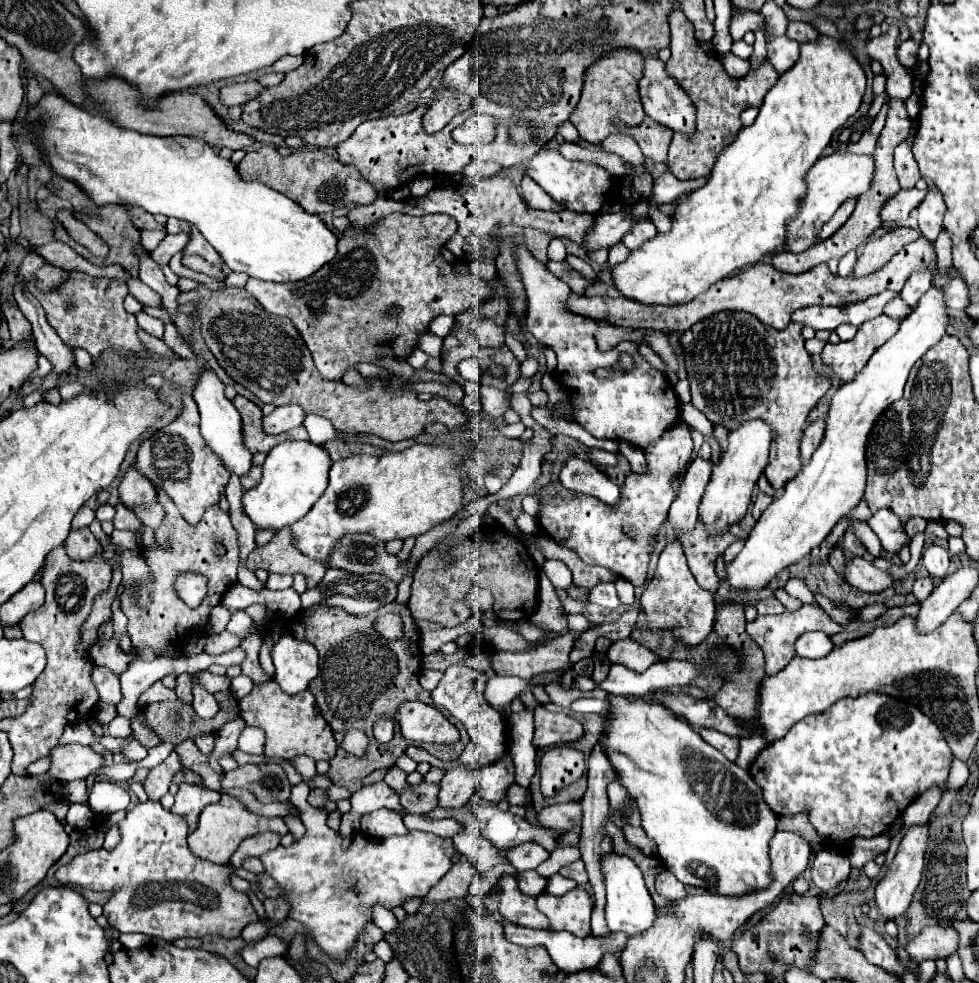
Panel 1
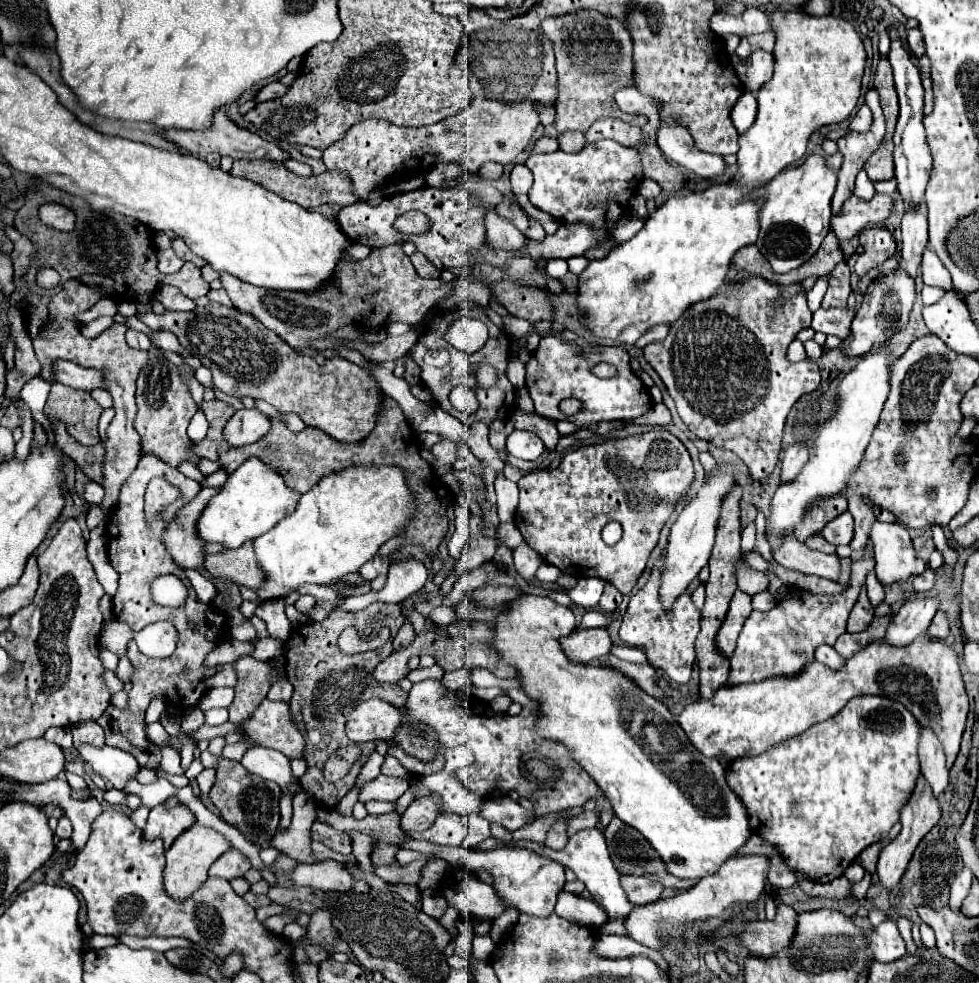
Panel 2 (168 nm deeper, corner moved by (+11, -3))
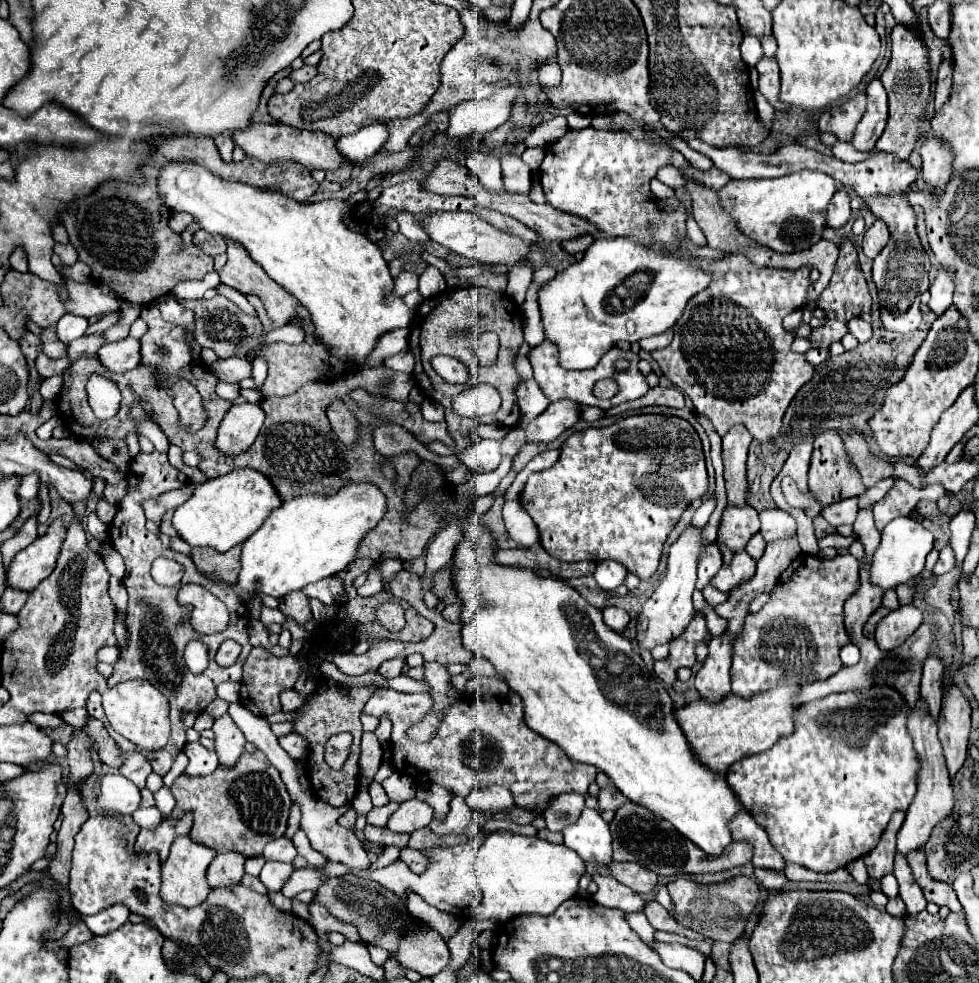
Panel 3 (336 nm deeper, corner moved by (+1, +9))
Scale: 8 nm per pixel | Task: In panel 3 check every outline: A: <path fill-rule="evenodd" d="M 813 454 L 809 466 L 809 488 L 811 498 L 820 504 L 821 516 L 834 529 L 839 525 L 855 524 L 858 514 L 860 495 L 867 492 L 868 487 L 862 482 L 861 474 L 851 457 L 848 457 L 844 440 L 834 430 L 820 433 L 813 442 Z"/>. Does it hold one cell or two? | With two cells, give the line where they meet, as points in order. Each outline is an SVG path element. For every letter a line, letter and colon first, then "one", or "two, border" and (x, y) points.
A: two, border (857, 498), (846, 497), (827, 504), (822, 508)

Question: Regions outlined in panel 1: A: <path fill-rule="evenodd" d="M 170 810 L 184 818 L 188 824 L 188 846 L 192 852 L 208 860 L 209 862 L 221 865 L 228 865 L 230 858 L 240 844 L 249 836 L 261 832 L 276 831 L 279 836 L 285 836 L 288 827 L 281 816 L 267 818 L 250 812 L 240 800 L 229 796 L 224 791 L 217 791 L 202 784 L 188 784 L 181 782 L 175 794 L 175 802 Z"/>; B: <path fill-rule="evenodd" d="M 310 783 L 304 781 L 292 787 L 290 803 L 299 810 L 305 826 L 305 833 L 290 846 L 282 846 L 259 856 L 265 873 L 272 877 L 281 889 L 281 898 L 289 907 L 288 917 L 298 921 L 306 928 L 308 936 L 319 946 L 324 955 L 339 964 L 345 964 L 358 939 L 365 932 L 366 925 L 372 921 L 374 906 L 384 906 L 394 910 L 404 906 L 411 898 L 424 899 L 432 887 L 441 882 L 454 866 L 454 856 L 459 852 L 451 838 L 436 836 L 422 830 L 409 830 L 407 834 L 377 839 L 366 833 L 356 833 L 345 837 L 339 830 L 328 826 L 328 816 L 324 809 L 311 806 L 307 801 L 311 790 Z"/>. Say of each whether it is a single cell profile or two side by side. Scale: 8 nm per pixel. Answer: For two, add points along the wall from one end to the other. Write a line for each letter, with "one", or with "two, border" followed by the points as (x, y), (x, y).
A: two, border (222, 791), (217, 801), (209, 803), (199, 813), (197, 826), (189, 833)
B: one

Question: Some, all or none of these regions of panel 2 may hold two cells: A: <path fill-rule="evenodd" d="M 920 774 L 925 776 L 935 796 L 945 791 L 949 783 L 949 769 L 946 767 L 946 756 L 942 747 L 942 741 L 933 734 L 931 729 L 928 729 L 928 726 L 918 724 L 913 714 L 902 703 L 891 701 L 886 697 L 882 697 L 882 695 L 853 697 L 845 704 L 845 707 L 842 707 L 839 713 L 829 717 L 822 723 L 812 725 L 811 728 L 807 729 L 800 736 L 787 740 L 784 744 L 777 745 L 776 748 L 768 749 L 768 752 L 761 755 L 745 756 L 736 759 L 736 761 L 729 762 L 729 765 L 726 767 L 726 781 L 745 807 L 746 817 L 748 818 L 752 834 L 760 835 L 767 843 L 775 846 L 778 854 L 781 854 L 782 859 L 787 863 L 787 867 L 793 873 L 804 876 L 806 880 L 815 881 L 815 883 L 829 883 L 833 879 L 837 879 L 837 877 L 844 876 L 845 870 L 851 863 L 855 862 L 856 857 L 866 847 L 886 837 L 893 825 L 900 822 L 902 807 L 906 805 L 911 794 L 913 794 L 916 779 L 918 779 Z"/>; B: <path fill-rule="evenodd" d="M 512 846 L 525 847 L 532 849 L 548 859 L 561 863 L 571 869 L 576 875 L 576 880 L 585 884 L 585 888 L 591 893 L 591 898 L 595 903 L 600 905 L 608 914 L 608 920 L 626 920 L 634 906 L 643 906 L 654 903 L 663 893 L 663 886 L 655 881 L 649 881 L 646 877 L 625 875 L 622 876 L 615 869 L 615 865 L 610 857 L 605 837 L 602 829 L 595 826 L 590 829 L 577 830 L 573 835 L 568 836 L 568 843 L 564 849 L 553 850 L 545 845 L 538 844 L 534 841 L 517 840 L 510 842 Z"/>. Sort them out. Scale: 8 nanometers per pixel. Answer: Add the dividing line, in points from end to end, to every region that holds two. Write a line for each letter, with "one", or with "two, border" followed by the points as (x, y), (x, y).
A: two, border (918, 724), (917, 758), (920, 773)
B: two, border (622, 876), (619, 879), (620, 887), (633, 906)

